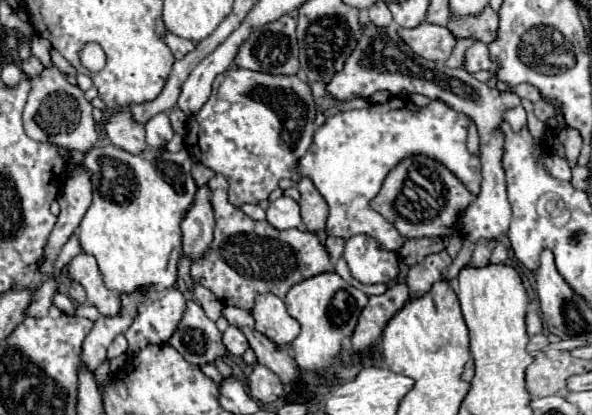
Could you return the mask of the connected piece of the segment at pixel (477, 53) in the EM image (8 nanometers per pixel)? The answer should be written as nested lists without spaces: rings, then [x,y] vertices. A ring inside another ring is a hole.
[[[476,41],[468,51],[466,51],[466,59],[464,59],[464,65],[462,65],[468,73],[476,73],[476,71],[482,71],[482,69],[488,69],[488,71],[496,71],[496,63],[492,63],[490,55],[488,55],[488,47],[486,43],[482,41]]]

